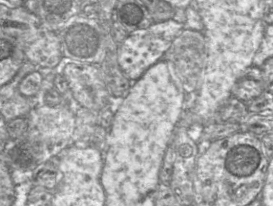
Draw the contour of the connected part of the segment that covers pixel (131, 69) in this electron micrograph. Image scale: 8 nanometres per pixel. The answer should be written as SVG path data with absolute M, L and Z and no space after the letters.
M169 19L129 33L118 48L118 63L124 75L132 82L138 80L149 67L163 59L183 29L184 23Z

